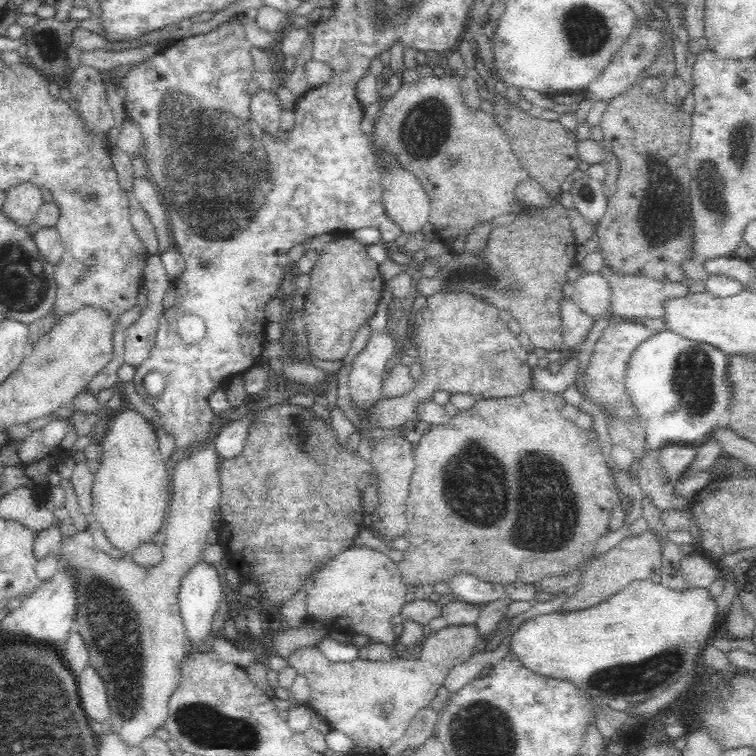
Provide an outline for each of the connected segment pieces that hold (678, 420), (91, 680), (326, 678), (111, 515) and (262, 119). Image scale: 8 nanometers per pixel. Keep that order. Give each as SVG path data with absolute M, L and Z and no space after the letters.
M662 330L654 336L651 334L628 353L621 374L621 384L629 398L629 406L645 426L652 449L662 448L666 442L696 446L707 441L714 430L726 425L736 392L734 383L731 383L728 355L725 352L672 330Z
M88 661L77 676L78 688L82 706L88 718L98 722L110 719L110 703L108 702L108 689L106 681L94 663Z
M476 623L448 625L436 632L426 632L418 656L411 653L387 661L358 657L351 662L332 662L316 646L296 650L290 660L310 683L307 703L326 718L333 730L352 737L356 746L384 751L406 732L420 709L430 706L440 688L445 686L452 668L476 654L480 636Z
M124 404L120 405L119 407L116 407L115 409L107 412L106 414L108 422L107 427L104 431L104 436L102 436L102 440L100 440L100 457L97 458L99 461L98 470L96 472L93 472L93 486L92 486L92 513L94 514L94 517L96 518L96 521L100 523L100 526L102 526L102 530L106 533L108 536L108 540L117 547L117 549L120 549L123 552L127 552L127 557L129 557L130 552L133 550L133 548L136 548L136 546L140 546L142 542L150 542L151 539L155 536L156 532L158 530L162 530L162 525L165 522L166 514L167 514L167 505L169 503L168 496L168 472L166 471L166 464L167 461L162 459L162 454L160 454L160 446L158 445L158 437L160 437L160 433L156 429L156 426L154 426L154 422L152 420L148 420L138 408L136 408L136 405L130 406L130 404Z
M259 87L254 94L249 94L249 109L254 122L265 132L276 134L280 130L279 118L283 111L278 97L278 88Z

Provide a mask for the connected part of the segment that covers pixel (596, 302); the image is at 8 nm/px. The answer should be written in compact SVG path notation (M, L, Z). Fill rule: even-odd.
M586 271L572 283L572 300L584 312L598 318L610 300L611 287L607 279L599 271Z

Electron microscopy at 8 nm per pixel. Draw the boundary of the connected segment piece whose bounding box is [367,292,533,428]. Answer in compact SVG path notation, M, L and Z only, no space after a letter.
M434 294L415 314L412 344L417 350L418 378L412 390L397 399L378 400L367 410L372 426L388 428L418 417L418 410L434 401L436 392L477 398L514 397L524 394L532 384L533 369L528 364L530 347L522 346L499 317L493 306L466 294Z

